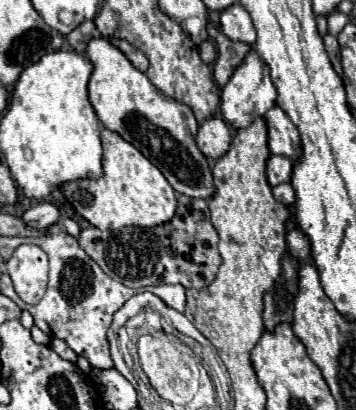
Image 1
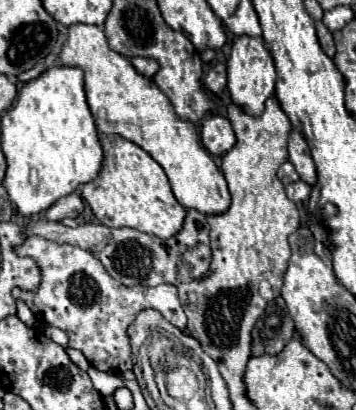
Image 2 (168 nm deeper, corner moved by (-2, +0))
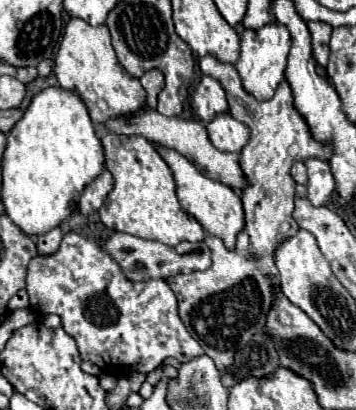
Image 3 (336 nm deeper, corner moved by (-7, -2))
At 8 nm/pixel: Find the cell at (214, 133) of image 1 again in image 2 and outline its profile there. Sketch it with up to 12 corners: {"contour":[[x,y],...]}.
{"contour":[[226,117],[202,121],[202,143],[212,155],[228,153],[234,131]]}

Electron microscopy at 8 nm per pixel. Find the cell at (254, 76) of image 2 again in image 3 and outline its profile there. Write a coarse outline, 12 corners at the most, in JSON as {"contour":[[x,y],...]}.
{"contour":[[269,23],[243,31],[235,69],[243,89],[271,99],[291,37]]}

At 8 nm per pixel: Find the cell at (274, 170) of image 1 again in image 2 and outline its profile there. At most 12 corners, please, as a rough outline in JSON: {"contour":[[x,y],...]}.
{"contour":[[290,161],[280,165],[278,177],[284,185],[298,181]]}

